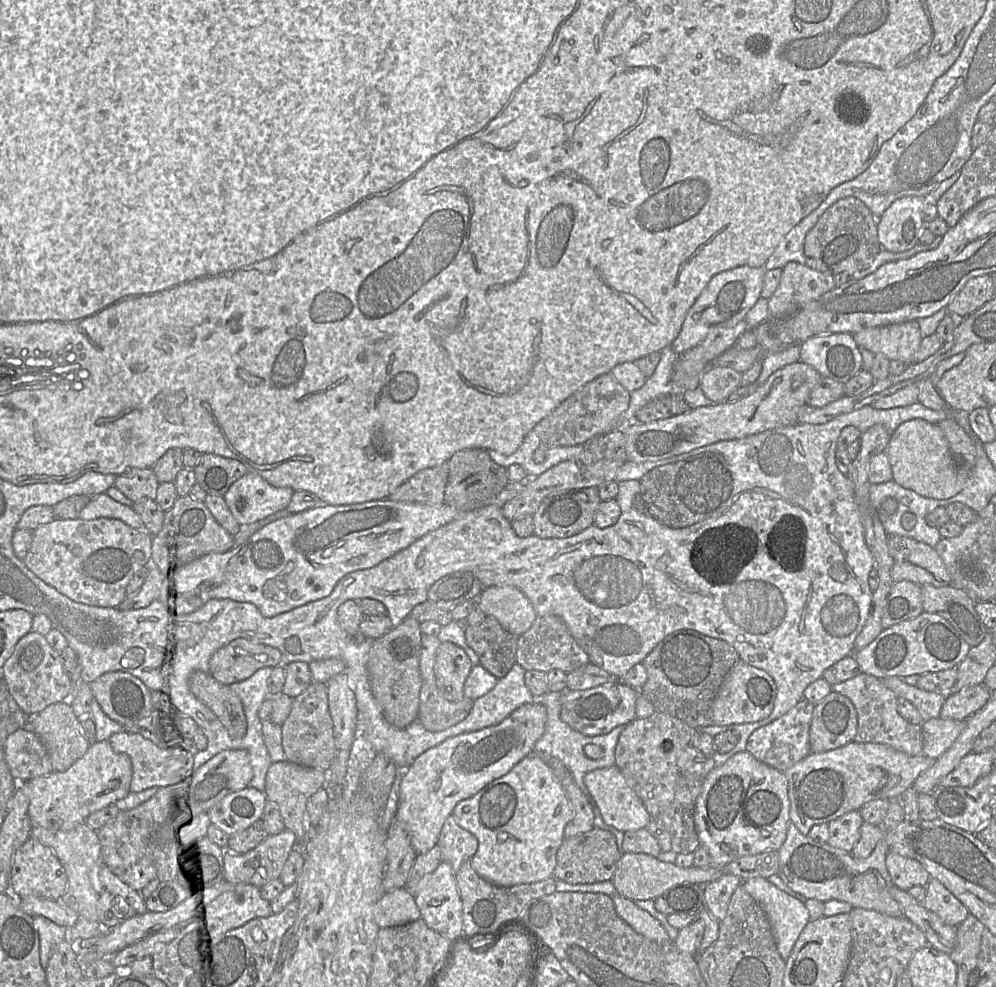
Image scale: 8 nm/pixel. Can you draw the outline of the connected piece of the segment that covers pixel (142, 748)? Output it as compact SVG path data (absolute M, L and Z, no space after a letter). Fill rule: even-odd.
M119 732L108 739L114 751L127 754L132 763L130 792L141 792L151 787L163 787L169 783L193 777L193 757L174 747L161 747L138 733Z

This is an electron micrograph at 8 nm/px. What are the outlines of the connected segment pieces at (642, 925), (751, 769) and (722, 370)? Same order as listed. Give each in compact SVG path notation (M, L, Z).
M619 894L612 896L612 900L617 915L637 933L657 943L672 942L662 924L647 911L638 907L633 900Z
M744 750L733 755L723 765L716 766L704 778L696 800L694 822L700 845L709 852L710 866L723 869L726 864L740 857L778 851L786 840L789 813L790 800L785 773L760 762Z
M728 367L707 368L701 375L699 386L714 403L725 402L740 386L741 374Z

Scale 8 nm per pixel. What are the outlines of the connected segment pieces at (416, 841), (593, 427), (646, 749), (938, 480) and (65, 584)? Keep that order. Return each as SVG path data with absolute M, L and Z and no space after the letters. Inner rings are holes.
M537 700L524 704L495 726L446 739L418 756L403 771L396 819L408 833L417 855L428 852L437 844L445 820L460 801L474 796L489 783L507 774L523 758L534 753L534 746L544 734L546 723L547 709L542 703Z
M602 374L565 399L533 428L542 443L549 447L575 446L621 428L630 402L630 392L611 374Z
M655 711L654 714L636 718L627 724L621 732L615 748L615 764L622 772L629 787L638 795L652 818L657 818L673 803L679 777L677 760L681 751L691 745L692 738L697 729L692 728L682 720L666 713ZM664 741L673 744L670 752L664 752L661 745Z
M913 419L900 424L892 433L886 454L897 484L932 499L948 499L967 485L970 470L964 468L952 454L943 430L938 424Z
M58 519L33 530L30 548L22 560L38 578L74 602L106 608L117 608L126 598L125 587L139 570L144 570L151 552L151 535L135 530L117 519Z

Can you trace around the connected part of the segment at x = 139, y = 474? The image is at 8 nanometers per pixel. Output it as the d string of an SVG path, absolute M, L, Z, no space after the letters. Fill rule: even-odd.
M151 468L130 469L117 475L113 484L132 503L154 500L158 485L159 482Z

